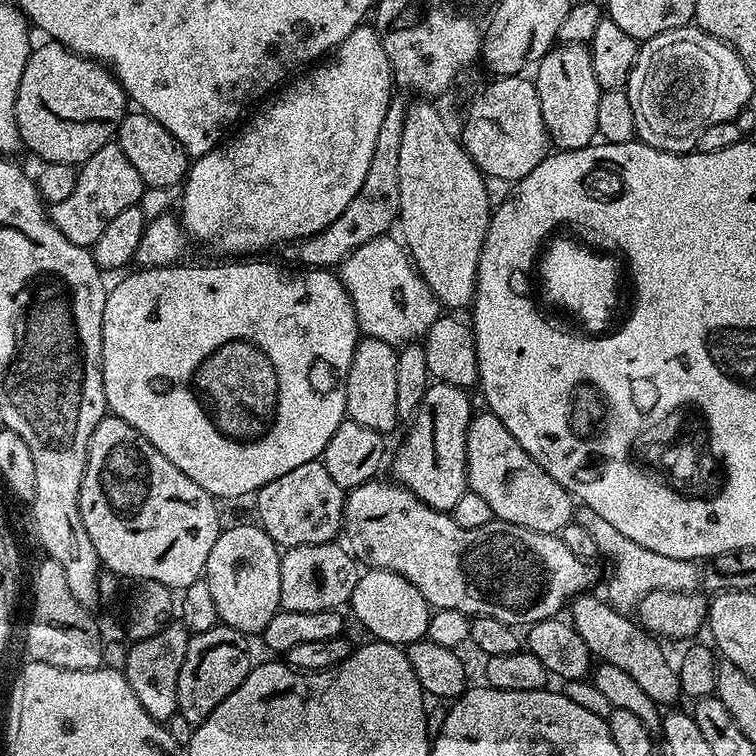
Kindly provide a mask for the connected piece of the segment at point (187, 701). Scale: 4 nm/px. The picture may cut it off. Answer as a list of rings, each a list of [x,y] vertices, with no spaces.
[[[222,623],[205,632],[197,632],[189,639],[186,658],[182,658],[182,670],[178,674],[178,710],[182,718],[186,718],[186,722],[193,726],[202,723],[226,697],[234,694],[238,686],[242,686],[242,682],[254,667],[254,659],[252,660],[251,654],[248,653],[248,644],[249,637],[238,630],[227,628]]]

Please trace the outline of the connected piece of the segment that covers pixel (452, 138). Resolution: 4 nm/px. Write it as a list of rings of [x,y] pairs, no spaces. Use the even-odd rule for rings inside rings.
[[[416,98],[404,110],[402,122],[402,147],[398,153],[398,217],[399,235],[420,277],[428,283],[428,289],[445,309],[467,309],[476,295],[476,271],[478,258],[486,238],[486,230],[492,221],[494,200],[488,197],[486,177],[472,161],[470,154],[460,143],[457,133],[448,129],[444,116],[428,98]]]

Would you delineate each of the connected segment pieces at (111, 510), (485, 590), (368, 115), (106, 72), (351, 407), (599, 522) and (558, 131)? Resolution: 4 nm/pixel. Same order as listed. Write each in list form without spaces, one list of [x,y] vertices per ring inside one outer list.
[[[111,414],[105,415],[104,419],[98,422],[88,447],[86,474],[82,478],[80,487],[80,509],[82,510],[83,525],[86,526],[86,534],[90,534],[90,542],[94,542],[94,550],[98,554],[101,565],[109,573],[120,578],[133,576],[136,582],[148,580],[162,583],[171,590],[182,590],[193,584],[195,580],[201,579],[204,575],[206,558],[210,558],[210,549],[214,547],[214,542],[222,531],[220,512],[216,509],[216,504],[217,501],[214,497],[206,490],[202,490],[202,486],[198,486],[198,482],[190,482],[190,478],[186,478],[186,474],[182,474],[182,470],[178,470],[178,466],[174,466],[174,462],[170,462],[170,458],[158,454],[158,450],[154,450],[154,446],[150,446],[150,442],[146,438],[142,438],[142,434],[138,434],[138,430],[134,430],[134,426],[130,426],[130,422],[122,422],[122,418]]]
[[[370,479],[362,486],[351,489],[344,497],[344,526],[342,532],[345,537],[348,535],[348,541],[346,541],[347,547],[361,565],[368,568],[385,568],[391,572],[402,574],[402,578],[410,581],[422,594],[422,598],[426,598],[426,602],[433,609],[463,612],[472,618],[489,616],[492,620],[513,626],[521,626],[520,624],[531,626],[538,623],[539,620],[555,617],[560,612],[558,611],[560,607],[563,606],[564,608],[565,605],[575,600],[581,593],[587,593],[592,588],[590,587],[591,584],[596,580],[596,572],[591,568],[593,565],[589,561],[578,558],[576,554],[570,554],[570,550],[566,550],[566,542],[562,542],[559,535],[550,532],[526,530],[522,526],[514,526],[510,522],[495,518],[486,526],[474,526],[474,530],[462,530],[462,526],[458,526],[458,522],[454,522],[451,514],[436,512],[433,508],[426,506],[412,491],[404,487],[403,484],[397,484],[391,479],[388,479],[389,481],[380,479]]]
[[[372,26],[355,28],[331,55],[321,59],[319,63],[309,67],[300,75],[297,75],[291,82],[285,83],[271,98],[265,99],[251,113],[252,121],[233,140],[225,139],[205,156],[195,157],[191,161],[187,177],[182,185],[182,206],[184,204],[182,228],[195,243],[197,240],[198,243],[205,244],[206,247],[213,248],[216,252],[225,252],[228,255],[225,257],[228,258],[244,258],[247,257],[244,256],[247,252],[264,252],[267,248],[277,247],[276,249],[279,249],[294,240],[304,240],[307,236],[316,236],[322,230],[326,230],[326,226],[330,226],[330,222],[334,222],[334,218],[338,218],[338,214],[342,214],[342,210],[346,210],[346,206],[350,206],[354,194],[358,194],[358,190],[362,190],[362,182],[366,182],[366,174],[370,170],[370,158],[374,158],[374,141],[378,139],[382,118],[386,118],[386,110],[394,100],[394,96],[392,96],[392,88],[394,89],[392,63],[384,49],[381,33]]]
[[[44,42],[41,46],[33,47],[32,55],[26,62],[26,70],[22,70],[22,78],[18,82],[18,98],[16,99],[16,121],[18,122],[18,134],[20,135],[20,143],[25,149],[29,148],[36,156],[41,156],[44,164],[71,164],[79,166],[85,164],[90,157],[98,154],[98,150],[102,150],[102,146],[106,146],[117,135],[120,123],[124,121],[124,117],[130,108],[130,101],[127,92],[120,85],[120,81],[116,79],[116,75],[112,73],[112,69],[101,64],[99,60],[89,60],[86,56],[79,56],[77,52],[71,52],[65,44],[55,42]]]
[[[364,336],[357,342],[354,350],[354,358],[350,362],[350,370],[346,374],[346,416],[347,419],[358,422],[358,426],[370,426],[370,430],[378,430],[385,434],[398,424],[396,414],[397,379],[398,379],[398,358],[397,349],[391,344],[382,342],[378,338]]]
[[[579,505],[573,511],[573,523],[583,526],[594,538],[597,553],[612,556],[612,573],[608,576],[608,594],[606,600],[617,611],[628,614],[640,603],[641,598],[653,592],[655,588],[669,590],[692,590],[697,587],[700,572],[695,563],[682,558],[666,558],[666,554],[654,554],[654,550],[646,550],[646,546],[638,546],[638,542],[630,542],[626,534],[622,534],[616,527],[606,522],[594,510]]]
[[[557,43],[535,65],[535,72],[538,102],[542,106],[542,118],[551,143],[560,150],[588,147],[597,139],[598,98],[602,91],[598,78],[594,78],[594,64],[590,62],[588,45]]]

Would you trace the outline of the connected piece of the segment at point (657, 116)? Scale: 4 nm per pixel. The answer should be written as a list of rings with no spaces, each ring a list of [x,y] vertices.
[[[695,26],[675,28],[652,36],[639,45],[636,61],[630,70],[626,91],[630,106],[634,106],[634,122],[642,125],[638,139],[642,144],[663,152],[687,154],[696,148],[700,132],[714,122],[735,120],[738,113],[745,111],[752,100],[753,73],[742,62],[740,55],[728,44],[703,32]]]

